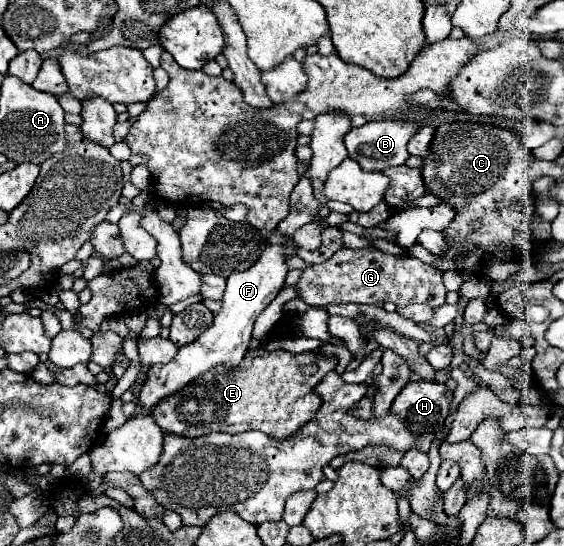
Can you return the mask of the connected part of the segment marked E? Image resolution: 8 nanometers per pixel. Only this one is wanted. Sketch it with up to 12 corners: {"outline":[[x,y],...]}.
{"outline":[[277,349],[161,399],[165,433],[287,439],[337,357]]}

